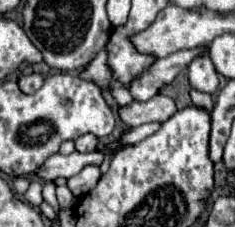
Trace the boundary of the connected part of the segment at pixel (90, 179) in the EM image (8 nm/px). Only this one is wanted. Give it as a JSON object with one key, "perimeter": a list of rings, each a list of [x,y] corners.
{"perimeter":[[[85,165],[75,177],[67,179],[67,187],[73,191],[75,197],[83,197],[97,185],[99,177],[101,177],[101,171],[97,165]]]}

